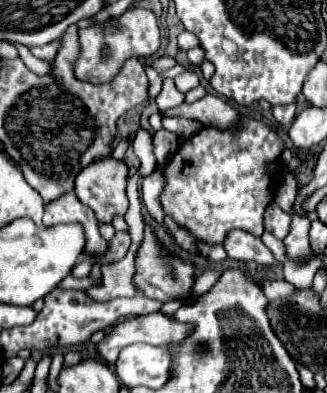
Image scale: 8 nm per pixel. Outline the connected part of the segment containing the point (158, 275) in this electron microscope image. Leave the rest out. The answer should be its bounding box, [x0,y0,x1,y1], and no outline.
[133,226,193,302]

